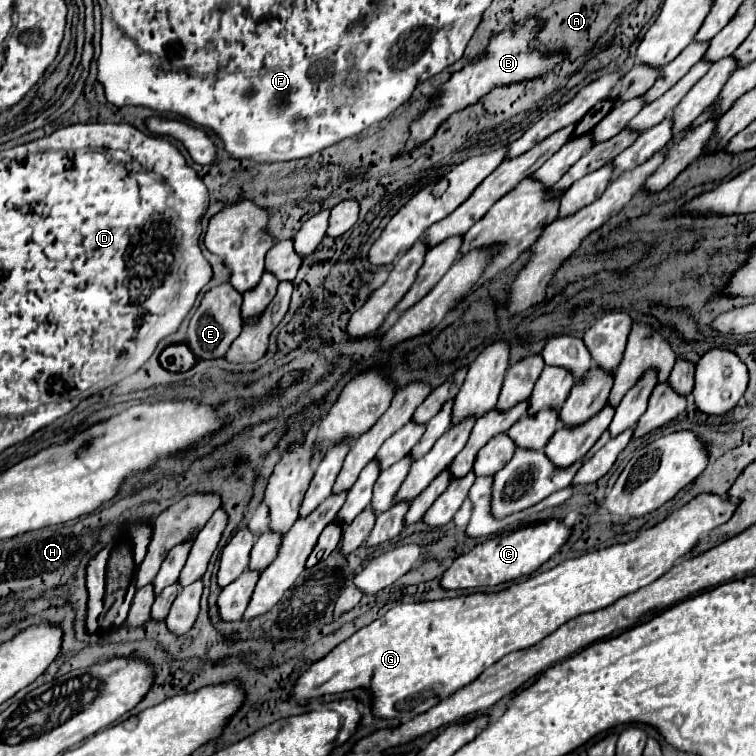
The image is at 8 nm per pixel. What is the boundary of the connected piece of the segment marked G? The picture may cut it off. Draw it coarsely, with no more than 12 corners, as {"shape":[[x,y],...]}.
{"shape":[[697,494],[499,592],[399,604],[291,694],[413,720],[655,582],[735,514]]}

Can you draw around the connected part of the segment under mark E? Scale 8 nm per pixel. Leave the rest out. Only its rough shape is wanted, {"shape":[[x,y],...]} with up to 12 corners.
{"shape":[[229,282],[203,296],[189,322],[197,360],[225,356],[243,330]]}

